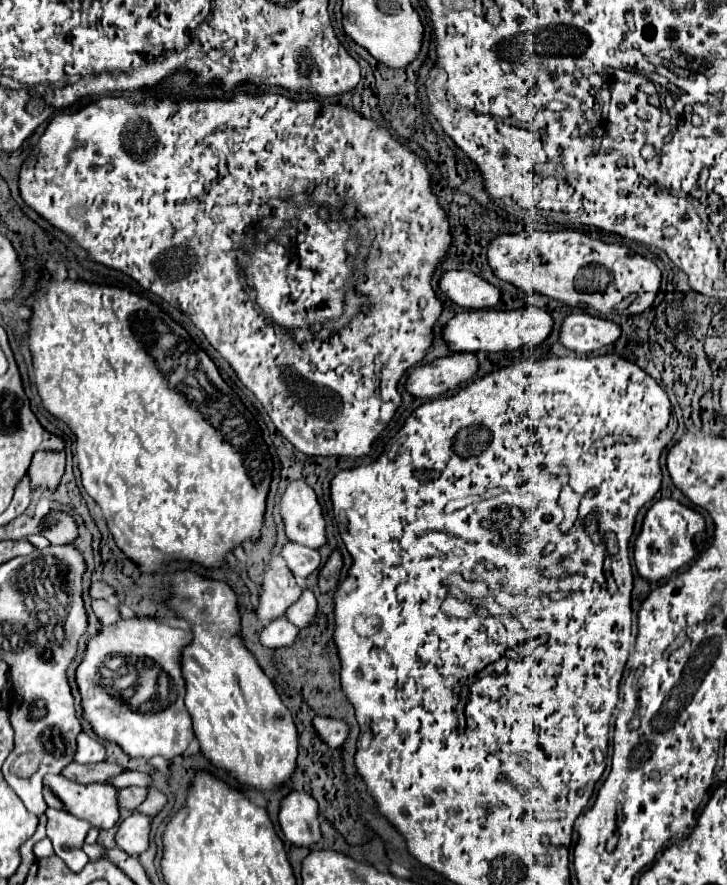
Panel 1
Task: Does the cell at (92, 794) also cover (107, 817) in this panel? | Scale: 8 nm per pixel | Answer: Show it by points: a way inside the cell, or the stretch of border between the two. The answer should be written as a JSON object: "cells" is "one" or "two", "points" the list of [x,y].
{"cells":"one","points":[[98,804]]}

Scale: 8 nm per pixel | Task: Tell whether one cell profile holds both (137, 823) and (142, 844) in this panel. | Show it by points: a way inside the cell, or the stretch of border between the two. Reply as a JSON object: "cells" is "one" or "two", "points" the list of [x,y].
{"cells":"one","points":[[131,835]]}

